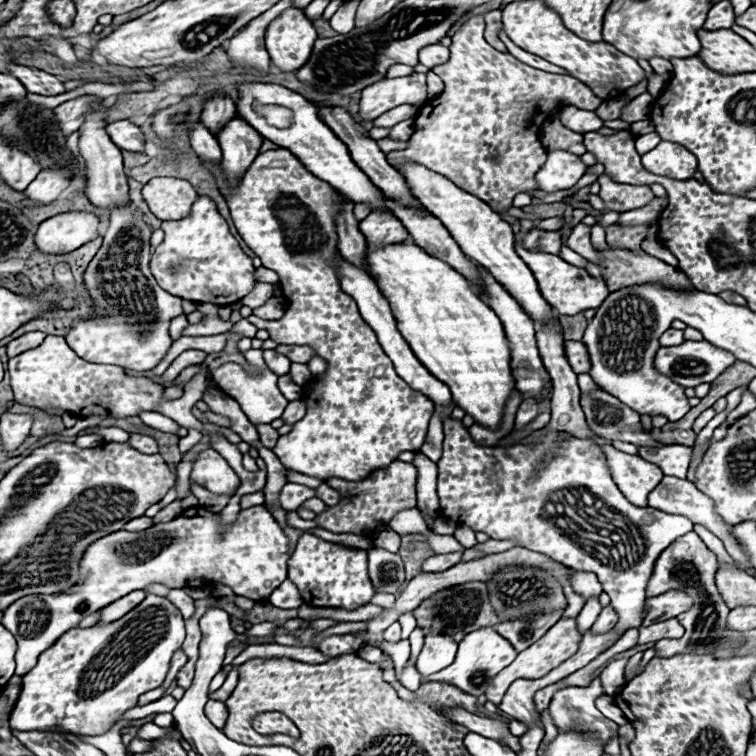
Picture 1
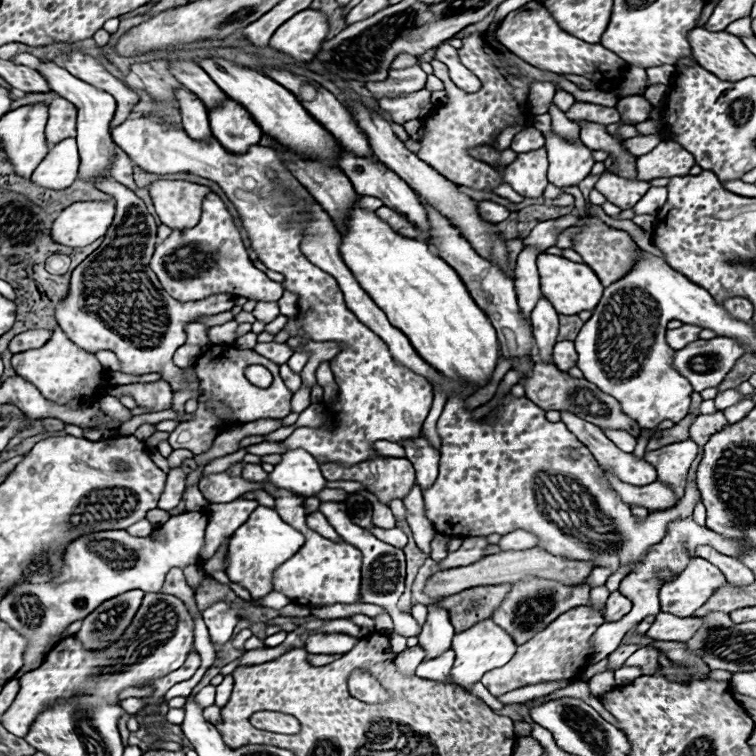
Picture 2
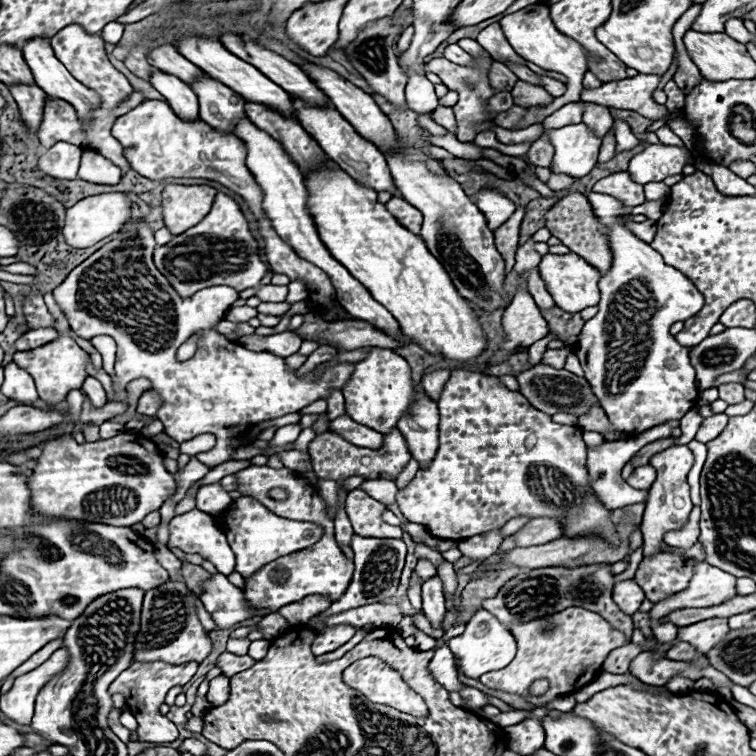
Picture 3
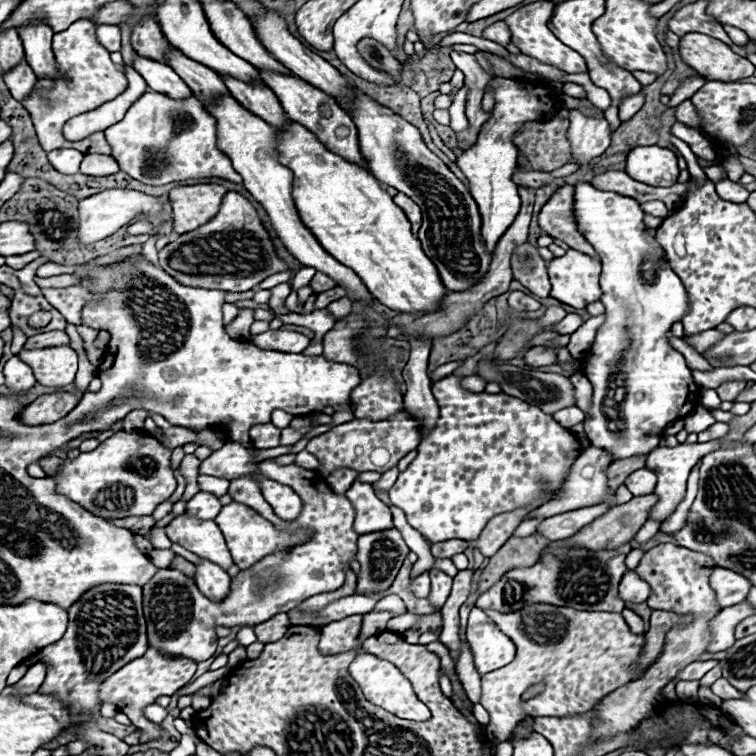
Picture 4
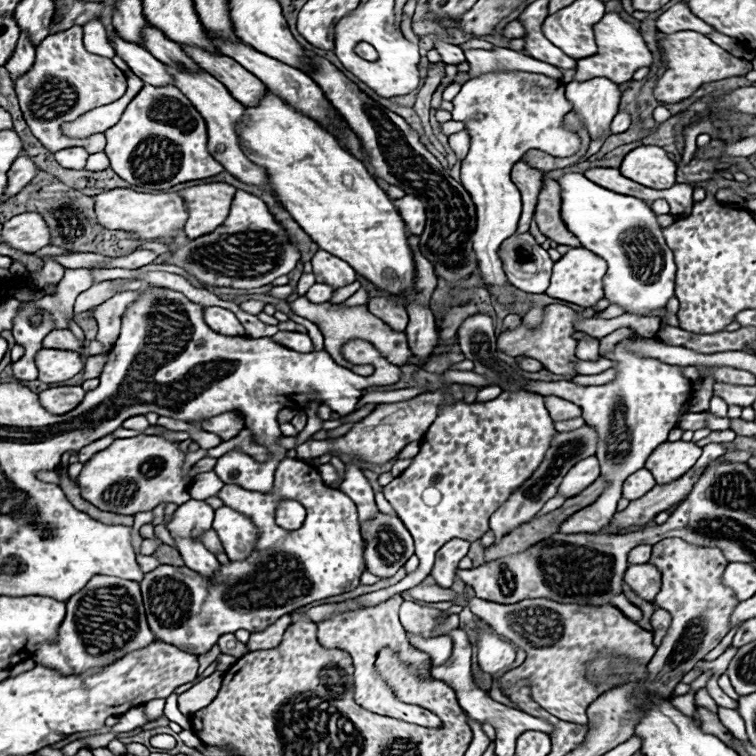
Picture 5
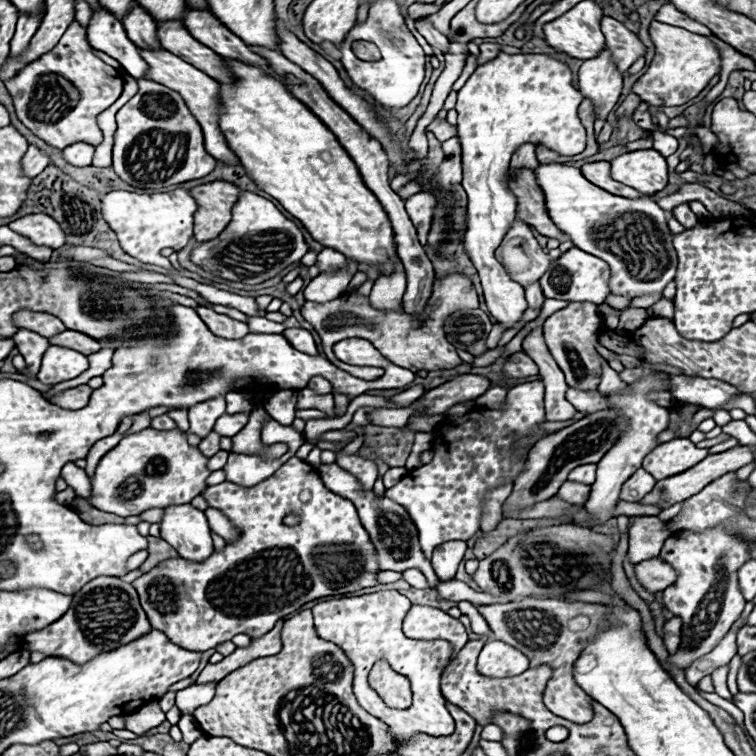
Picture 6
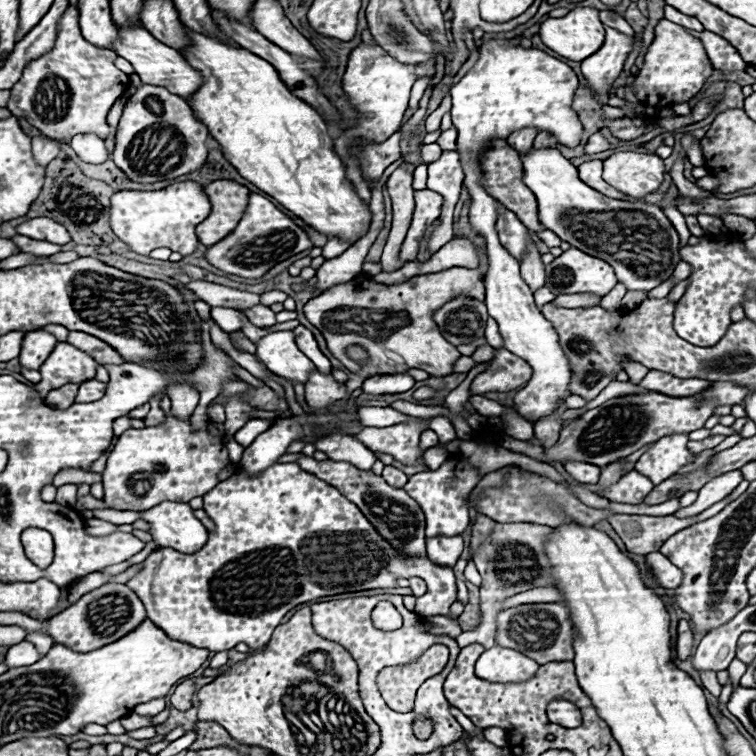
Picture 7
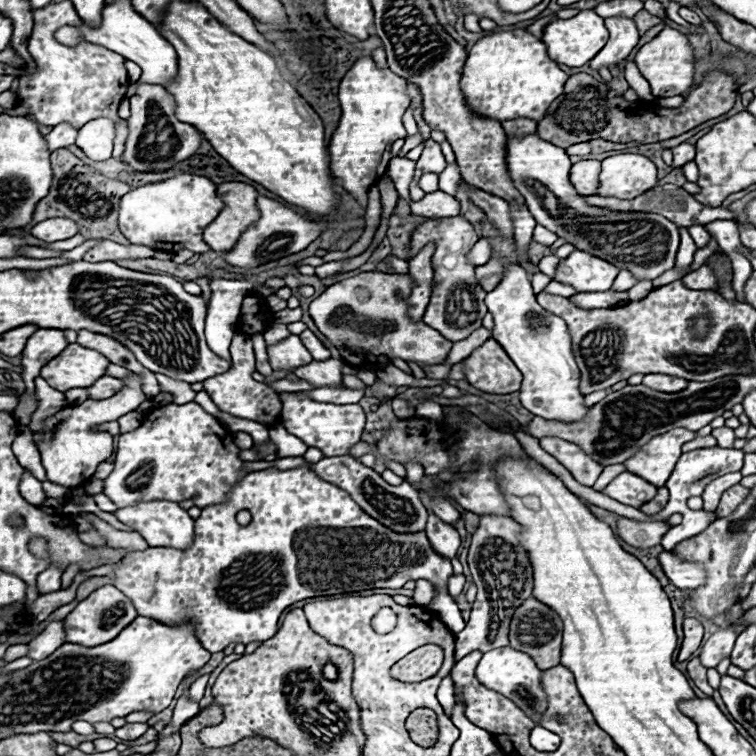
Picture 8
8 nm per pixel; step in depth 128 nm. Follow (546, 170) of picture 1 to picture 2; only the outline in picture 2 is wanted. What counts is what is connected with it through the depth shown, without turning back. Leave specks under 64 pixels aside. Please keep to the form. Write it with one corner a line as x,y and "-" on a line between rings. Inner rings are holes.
542,114
536,116
534,126
544,132
546,136
546,150
548,150
548,182
562,188
562,186
576,186
580,184
594,164
592,150
586,148
582,142
572,144
554,134
550,134
550,116

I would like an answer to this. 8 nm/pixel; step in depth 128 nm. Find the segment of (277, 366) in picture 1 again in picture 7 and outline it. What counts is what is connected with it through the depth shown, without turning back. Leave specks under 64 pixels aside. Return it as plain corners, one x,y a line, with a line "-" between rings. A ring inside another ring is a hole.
298,326
298,328
294,328
294,336
296,336
296,344
298,344
298,348
300,348
300,350
302,350
302,352
316,364
318,372
322,372
322,374
330,374
330,372
332,372
330,360
320,352
320,348
318,348
318,344
316,344
312,332
310,332
308,328
304,328
304,326

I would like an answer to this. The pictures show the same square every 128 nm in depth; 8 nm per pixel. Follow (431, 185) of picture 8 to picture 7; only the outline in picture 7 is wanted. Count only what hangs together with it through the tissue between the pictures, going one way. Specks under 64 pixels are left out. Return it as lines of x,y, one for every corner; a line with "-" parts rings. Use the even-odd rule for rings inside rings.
426,164
416,166
416,170
414,170
414,190
422,190
422,188
426,188
426,180
428,180

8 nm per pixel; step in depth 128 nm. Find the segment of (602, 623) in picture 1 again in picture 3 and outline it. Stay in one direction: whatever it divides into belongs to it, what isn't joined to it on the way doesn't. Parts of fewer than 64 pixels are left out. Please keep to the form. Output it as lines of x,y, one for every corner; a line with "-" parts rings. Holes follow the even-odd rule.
624,580
614,586
612,600
624,614
630,616
638,610
638,604
642,604
644,592
642,592
642,588
638,588
638,584
634,580

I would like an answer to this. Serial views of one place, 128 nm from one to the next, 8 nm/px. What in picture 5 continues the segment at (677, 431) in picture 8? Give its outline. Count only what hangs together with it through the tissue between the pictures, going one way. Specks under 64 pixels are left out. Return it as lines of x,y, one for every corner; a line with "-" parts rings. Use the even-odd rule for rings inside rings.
666,442
658,446
646,460
646,468
654,474
658,484
670,484
682,478
700,458
702,448
694,442

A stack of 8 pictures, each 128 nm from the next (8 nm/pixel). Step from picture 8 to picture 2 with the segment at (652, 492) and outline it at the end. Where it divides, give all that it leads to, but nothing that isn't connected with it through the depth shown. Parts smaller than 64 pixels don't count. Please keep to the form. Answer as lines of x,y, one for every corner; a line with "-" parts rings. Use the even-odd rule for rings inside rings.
566,410
560,414
562,414
562,422
566,424
566,428
572,434
576,434
576,438
590,448
598,464
608,468
618,480
632,484
632,486
646,486
656,480
658,474
652,464
648,464
646,460
638,460
634,454
628,454
616,448
598,426

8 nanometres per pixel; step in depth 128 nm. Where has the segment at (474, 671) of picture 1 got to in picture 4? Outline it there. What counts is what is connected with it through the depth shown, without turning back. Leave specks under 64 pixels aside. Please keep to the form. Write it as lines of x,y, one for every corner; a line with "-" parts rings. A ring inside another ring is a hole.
472,608
466,628
474,666
480,676
498,670
514,660
514,642
496,626
496,622
480,608

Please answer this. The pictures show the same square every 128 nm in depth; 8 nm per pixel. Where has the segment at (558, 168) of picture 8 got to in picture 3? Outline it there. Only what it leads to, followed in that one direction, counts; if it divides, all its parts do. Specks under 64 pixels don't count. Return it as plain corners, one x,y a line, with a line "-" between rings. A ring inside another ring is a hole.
590,192
588,200
602,224
610,228
614,264
610,272
600,280
602,296
598,302
598,314
586,320
586,324
582,326
574,354
578,356
584,368
584,378
594,388
594,394
598,396
610,424
628,436
638,436
670,420
682,420
682,416
694,408
694,400
698,400
694,368
688,362
688,352
686,348
680,348
680,344
670,336
670,326
678,320
696,316
702,310
704,296
680,270
664,264
662,256
654,248
650,248
650,244
638,240
628,228
620,224
620,216
630,216
630,210
626,210
622,202
598,192

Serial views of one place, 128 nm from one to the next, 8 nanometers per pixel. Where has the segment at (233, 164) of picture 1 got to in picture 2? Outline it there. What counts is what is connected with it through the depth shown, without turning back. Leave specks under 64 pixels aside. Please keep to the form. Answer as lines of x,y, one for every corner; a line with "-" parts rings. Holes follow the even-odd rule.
226,100
214,112
208,112
214,138
232,154
248,152
250,146
258,144
262,130
252,116
234,100

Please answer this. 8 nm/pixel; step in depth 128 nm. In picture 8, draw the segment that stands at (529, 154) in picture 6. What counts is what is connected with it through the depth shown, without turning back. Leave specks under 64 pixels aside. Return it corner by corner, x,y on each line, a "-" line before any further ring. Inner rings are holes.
508,120
502,124
508,136
528,136
536,134
536,122
534,120

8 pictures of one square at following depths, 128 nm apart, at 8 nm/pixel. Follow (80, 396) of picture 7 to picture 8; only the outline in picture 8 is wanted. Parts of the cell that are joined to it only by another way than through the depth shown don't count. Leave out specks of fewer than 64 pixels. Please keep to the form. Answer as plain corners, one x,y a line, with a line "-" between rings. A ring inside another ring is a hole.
102,376
90,388
86,388
86,392
88,392
90,400
104,400
104,398
114,396
114,392
118,392
118,388
122,388
122,380
112,378
112,376

